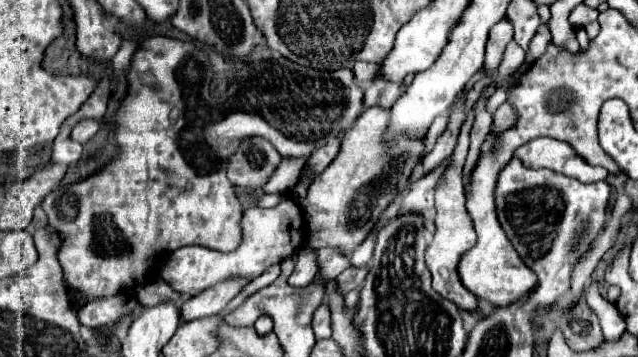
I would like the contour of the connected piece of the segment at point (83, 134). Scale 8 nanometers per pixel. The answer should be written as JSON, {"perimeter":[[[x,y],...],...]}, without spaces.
{"perimeter":[[[81,120],[71,130],[71,138],[79,143],[86,143],[91,140],[102,129],[105,120]]]}

